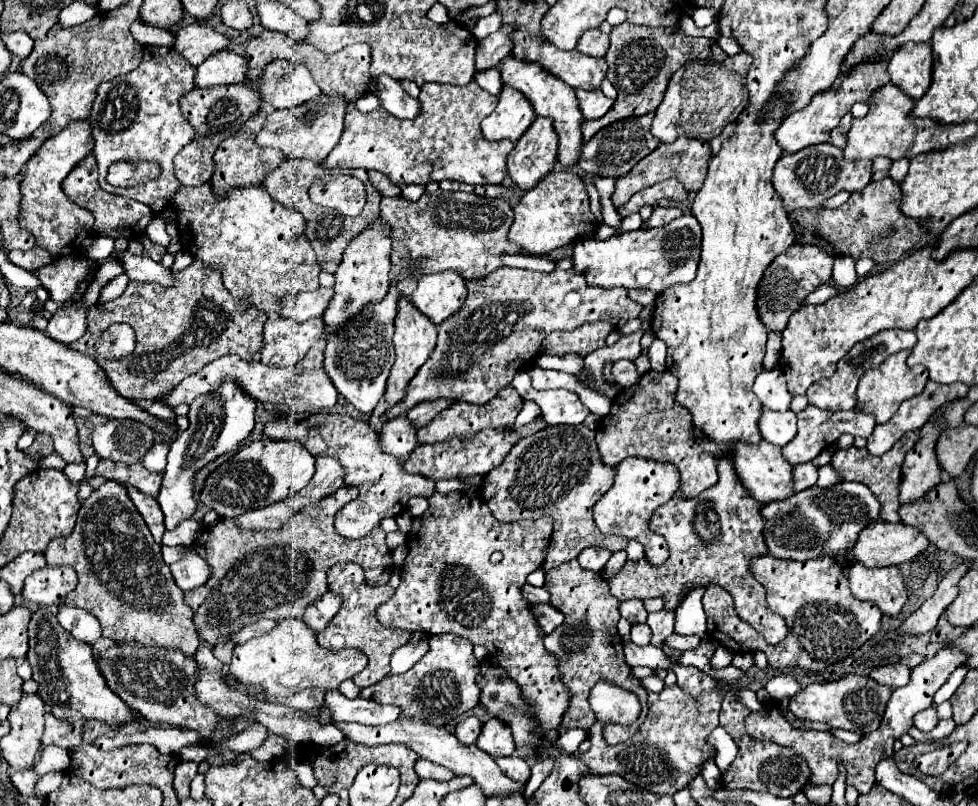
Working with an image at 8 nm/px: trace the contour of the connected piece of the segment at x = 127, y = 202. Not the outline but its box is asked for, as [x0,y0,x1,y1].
[62,154,152,240]

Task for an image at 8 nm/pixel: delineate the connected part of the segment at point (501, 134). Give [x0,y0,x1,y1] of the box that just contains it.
[482,86,536,140]

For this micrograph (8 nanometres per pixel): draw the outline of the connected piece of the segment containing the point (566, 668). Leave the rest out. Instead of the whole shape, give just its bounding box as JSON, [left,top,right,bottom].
[544,560,648,745]

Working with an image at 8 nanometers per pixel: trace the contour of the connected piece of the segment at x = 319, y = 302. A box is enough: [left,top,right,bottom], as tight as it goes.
[282,288,334,322]

